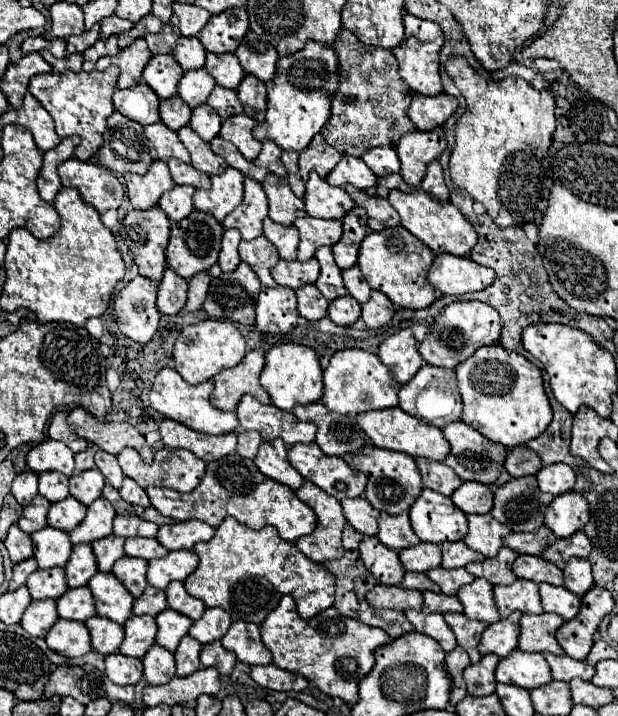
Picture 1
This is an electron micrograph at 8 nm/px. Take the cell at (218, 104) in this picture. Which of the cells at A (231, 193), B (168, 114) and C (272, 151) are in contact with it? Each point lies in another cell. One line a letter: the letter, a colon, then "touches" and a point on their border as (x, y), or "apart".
A: apart
B: apart
C: apart

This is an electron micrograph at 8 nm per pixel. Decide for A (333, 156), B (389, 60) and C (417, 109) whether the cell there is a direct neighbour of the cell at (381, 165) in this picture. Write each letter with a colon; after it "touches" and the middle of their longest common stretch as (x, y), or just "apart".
A: apart
B: touches (377, 146)
C: apart

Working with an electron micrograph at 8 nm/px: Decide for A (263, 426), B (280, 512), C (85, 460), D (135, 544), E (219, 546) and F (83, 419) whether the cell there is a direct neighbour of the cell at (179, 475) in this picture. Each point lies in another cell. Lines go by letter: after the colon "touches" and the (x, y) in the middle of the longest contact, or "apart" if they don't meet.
A: apart
B: touches (177, 490)
C: apart
D: apart
E: apart
F: touches (139, 454)

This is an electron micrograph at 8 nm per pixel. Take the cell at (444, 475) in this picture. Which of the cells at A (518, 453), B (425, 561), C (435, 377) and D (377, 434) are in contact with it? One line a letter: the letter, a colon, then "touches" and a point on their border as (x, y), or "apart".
A: apart
B: apart
C: apart
D: touches (430, 458)

